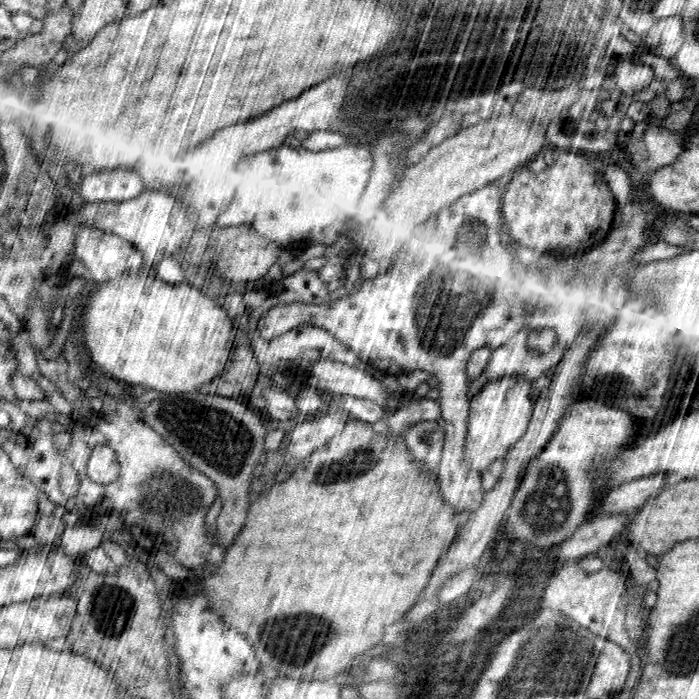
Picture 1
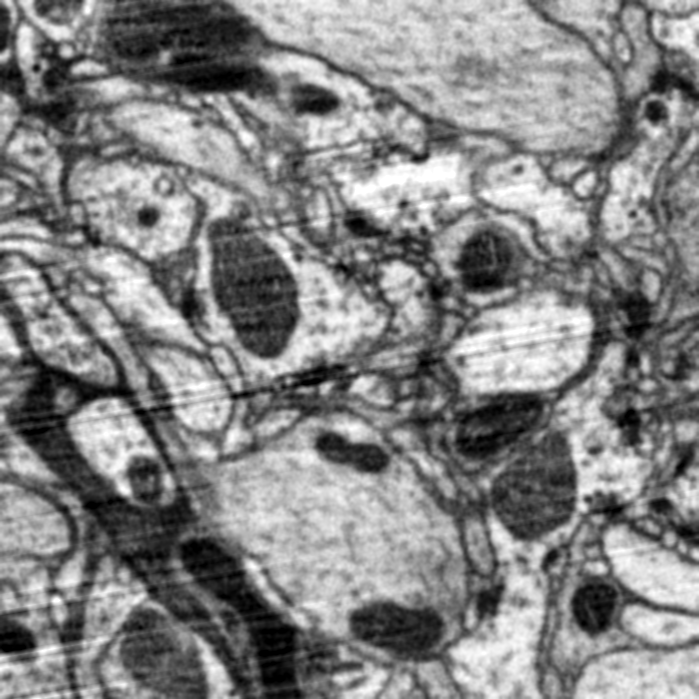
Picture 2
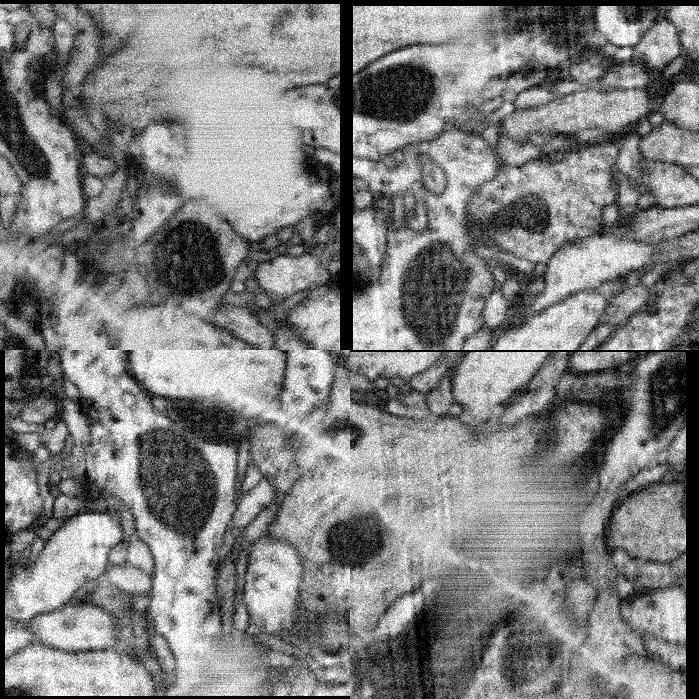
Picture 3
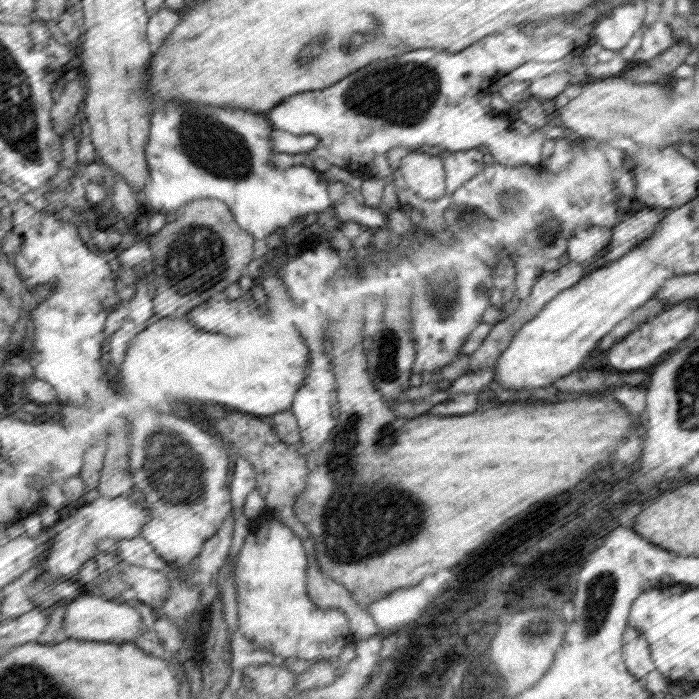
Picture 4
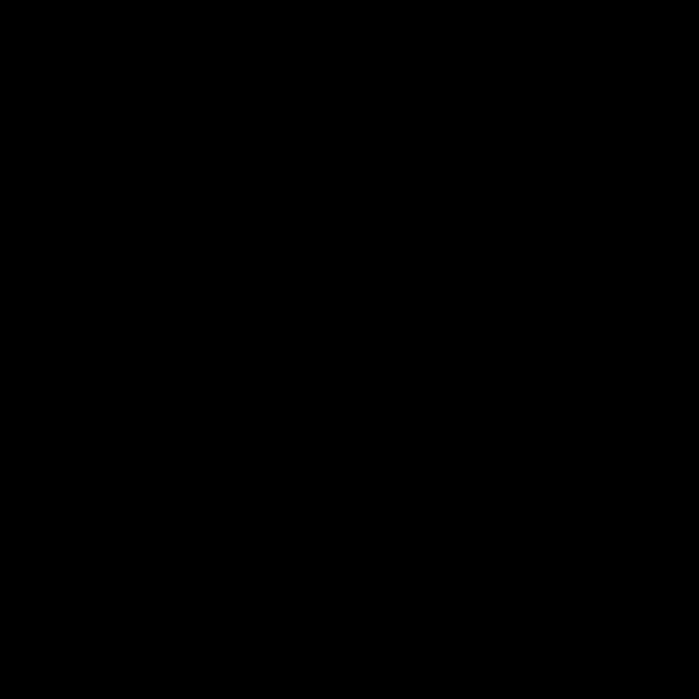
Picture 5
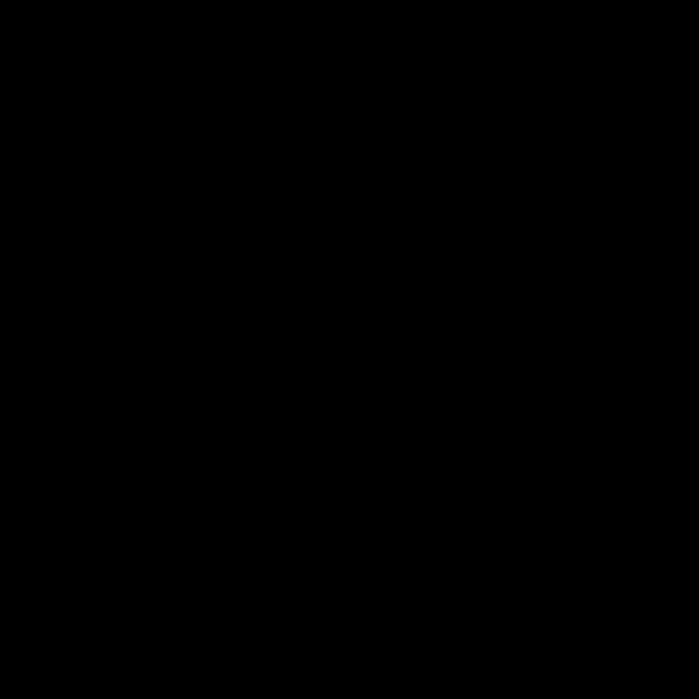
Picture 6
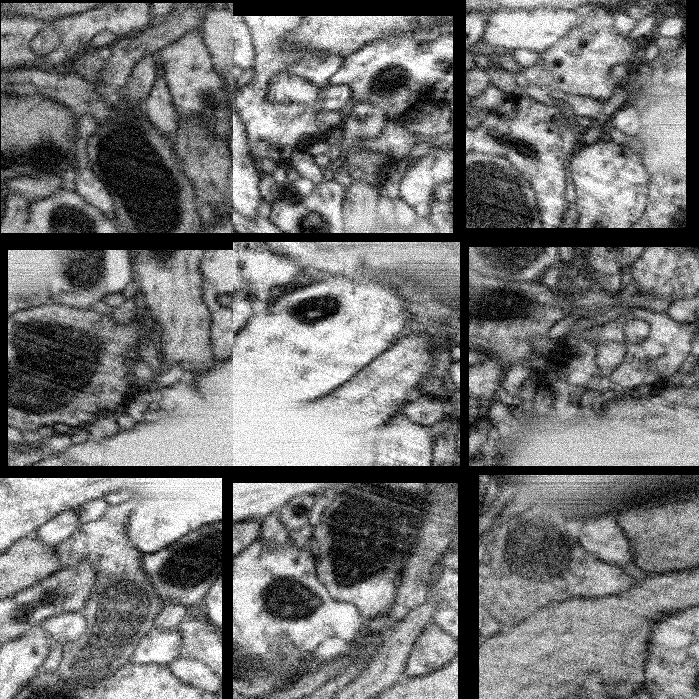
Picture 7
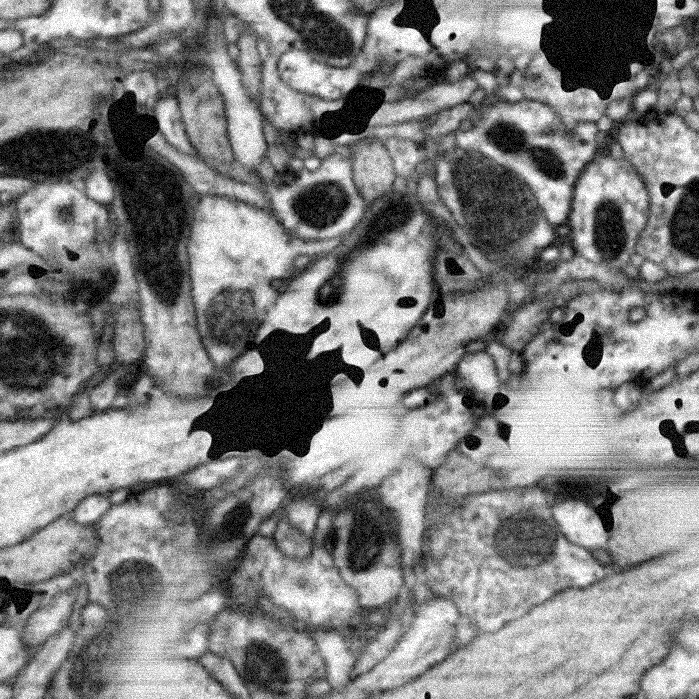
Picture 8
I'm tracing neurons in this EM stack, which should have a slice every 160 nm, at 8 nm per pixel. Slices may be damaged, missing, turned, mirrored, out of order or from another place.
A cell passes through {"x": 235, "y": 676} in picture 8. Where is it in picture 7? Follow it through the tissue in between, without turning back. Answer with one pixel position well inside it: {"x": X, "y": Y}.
{"x": 197, "y": 674}

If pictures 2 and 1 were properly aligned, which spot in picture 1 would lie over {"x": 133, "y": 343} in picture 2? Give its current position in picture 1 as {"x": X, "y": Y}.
{"x": 571, "y": 345}

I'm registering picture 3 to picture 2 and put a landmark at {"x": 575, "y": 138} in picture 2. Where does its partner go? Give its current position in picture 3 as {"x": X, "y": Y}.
{"x": 105, "y": 136}

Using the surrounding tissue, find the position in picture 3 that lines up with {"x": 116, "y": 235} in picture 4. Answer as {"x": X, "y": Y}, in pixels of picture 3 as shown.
{"x": 107, "y": 228}

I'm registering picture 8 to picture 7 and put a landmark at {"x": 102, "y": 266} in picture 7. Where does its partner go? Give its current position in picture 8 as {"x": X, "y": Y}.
{"x": 95, "y": 250}

